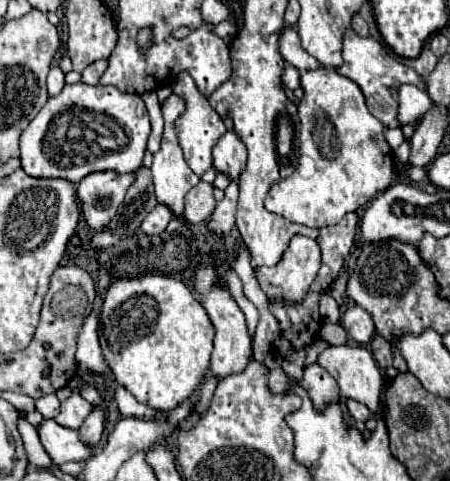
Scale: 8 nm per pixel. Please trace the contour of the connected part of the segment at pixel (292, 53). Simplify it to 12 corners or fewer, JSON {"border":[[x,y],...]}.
{"border":[[285,28],[279,42],[281,56],[297,70],[321,68],[315,56],[301,48],[293,28]]}

